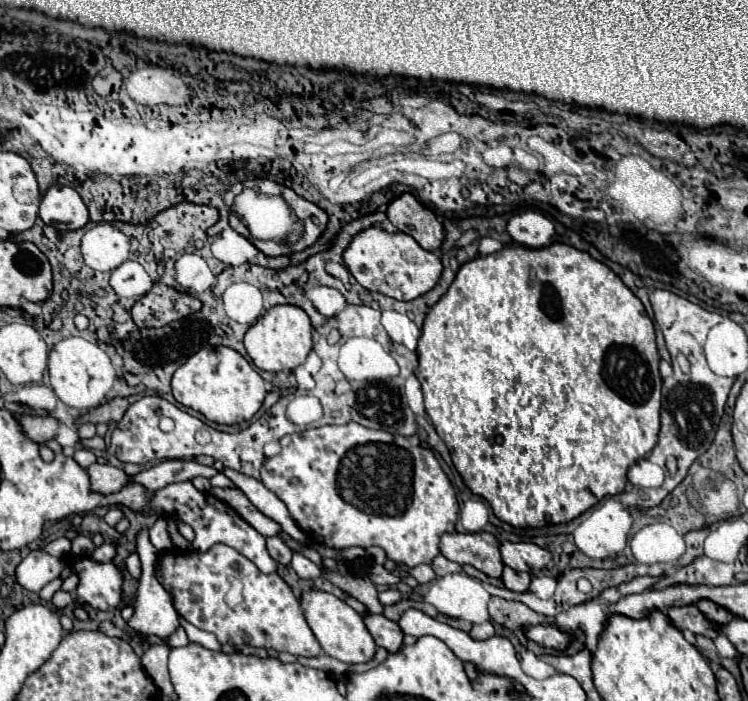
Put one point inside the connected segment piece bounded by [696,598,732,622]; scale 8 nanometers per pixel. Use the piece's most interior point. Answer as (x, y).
(718, 614)

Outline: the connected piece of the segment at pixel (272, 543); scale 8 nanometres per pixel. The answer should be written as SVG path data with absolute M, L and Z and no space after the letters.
M270 536L266 538L266 546L268 546L268 552L270 556L280 562L280 564L290 564L290 558L292 558L292 550L278 538L278 536Z

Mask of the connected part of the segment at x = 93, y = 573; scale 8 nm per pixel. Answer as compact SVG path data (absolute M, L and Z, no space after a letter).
M82 558L82 564L74 564L74 572L80 576L78 604L92 606L98 610L110 610L122 606L122 574L118 568L108 564L98 564L90 558Z

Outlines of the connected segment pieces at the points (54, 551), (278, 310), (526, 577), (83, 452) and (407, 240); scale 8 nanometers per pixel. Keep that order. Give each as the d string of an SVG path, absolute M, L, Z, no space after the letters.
M58 538L58 540L54 540L54 542L50 542L48 546L46 546L46 550L48 550L48 554L52 554L52 556L64 556L68 550L70 550L70 540L68 538Z
M278 304L272 306L262 318L258 318L246 332L244 346L252 362L260 370L268 372L282 372L282 370L294 370L304 362L308 352L312 350L312 324L308 314L294 304Z
M504 566L504 572L502 572L500 580L504 582L504 586L506 586L508 590L526 592L526 590L528 590L528 584L530 584L530 574L528 574L528 572L516 572L516 570L512 570L510 566Z
M80 448L80 450L76 450L74 460L76 460L82 468L88 468L90 464L96 462L96 456L94 456L94 452L90 452L90 450L86 450L86 448Z
M374 224L358 232L342 254L350 274L370 292L382 292L396 300L414 300L434 288L442 274L440 258L424 250L412 236L404 232L388 232Z

